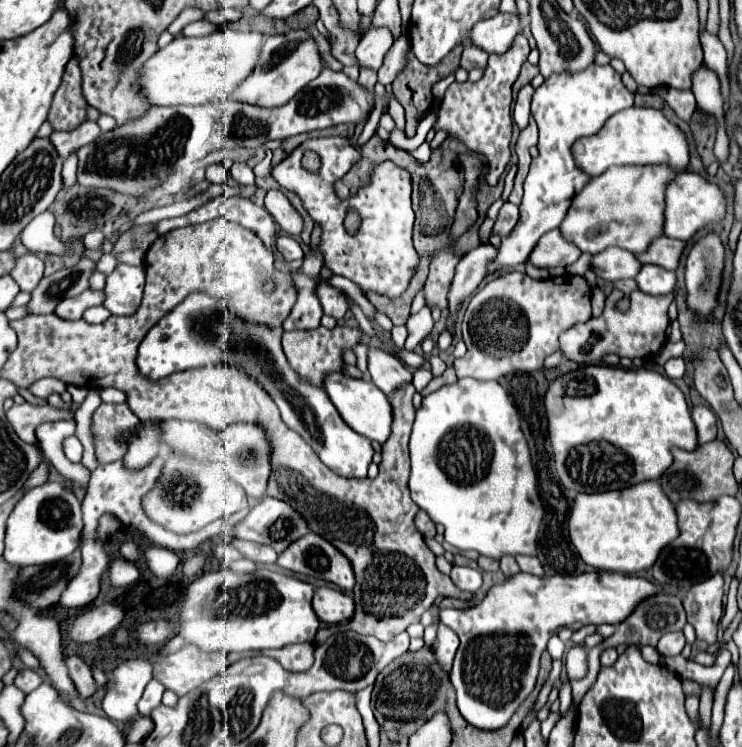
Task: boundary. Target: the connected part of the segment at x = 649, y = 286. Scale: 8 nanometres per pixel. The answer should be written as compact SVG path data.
M641 265L641 273L635 277L637 287L649 295L673 293L677 277L673 271L661 269L659 265Z

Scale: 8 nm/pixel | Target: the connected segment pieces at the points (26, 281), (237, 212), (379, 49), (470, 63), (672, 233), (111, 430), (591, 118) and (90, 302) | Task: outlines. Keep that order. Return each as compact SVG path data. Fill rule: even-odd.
M33 253L19 255L15 259L15 267L11 269L9 275L19 285L21 291L27 291L29 293L29 291L33 291L33 287L43 277L43 261L37 255L33 255Z
M215 197L209 203L205 203L203 207L191 211L189 215L159 221L157 233L165 235L165 233L171 233L173 229L187 227L187 225L199 225L199 223L205 223L205 221L215 219L219 215L257 233L269 251L275 249L277 225L275 225L273 217L263 207L255 205L253 201L237 199L237 197Z
M371 27L359 41L355 49L355 59L359 67L367 67L377 71L383 63L385 53L393 45L393 35L385 27Z
M467 45L463 55L461 55L461 67L467 69L467 71L471 71L475 67L487 67L487 57L489 55L485 55L481 49L477 49L473 45Z
M683 171L665 187L665 237L687 241L697 231L721 221L725 215L725 195L723 191L703 179L697 173Z
M101 403L95 409L91 415L91 435L99 464L104 465L124 457L133 427L137 427L137 417L133 411L129 411L127 403Z
M593 63L585 71L559 75L555 73L545 79L545 83L535 91L531 103L531 113L539 127L539 157L533 159L529 175L525 179L525 195L523 203L519 205L519 221L515 229L501 239L501 245L497 247L497 257L489 263L487 275L525 263L539 237L561 225L571 205L571 199L589 183L589 177L575 167L571 145L579 137L597 133L611 115L631 105L633 93L625 89L625 85L621 83L621 75L611 65L601 67Z
M87 289L85 293L77 295L77 297L71 297L71 299L65 299L57 305L55 313L63 319L81 319L83 311L89 309L89 307L95 307L95 305L101 305L105 299L105 293L103 291L93 291L93 289Z

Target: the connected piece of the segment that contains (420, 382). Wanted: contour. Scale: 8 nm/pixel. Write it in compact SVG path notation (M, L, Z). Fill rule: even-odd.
M417 369L417 371L413 373L413 385L415 385L417 391L425 389L431 379L433 379L433 375L431 375L431 371L427 371L427 369Z

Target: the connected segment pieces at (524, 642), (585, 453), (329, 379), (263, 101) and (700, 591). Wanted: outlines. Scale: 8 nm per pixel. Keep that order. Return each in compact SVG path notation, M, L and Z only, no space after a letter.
M593 571L583 573L577 577L563 577L563 575L551 575L551 577L535 577L529 573L517 573L513 577L507 577L505 583L493 585L485 599L471 609L443 609L441 611L441 623L445 623L449 629L453 629L459 635L459 649L453 661L451 669L451 683L457 693L457 707L463 715L463 719L485 731L501 729L509 723L513 713L519 709L519 705L529 697L529 693L535 687L537 675L539 675L539 659L543 651L547 649L547 641L557 635L563 627L569 627L571 631L577 631L585 625L601 625L601 623L613 623L619 625L623 619L627 619L633 609L645 599L657 593L659 587L649 583L641 577L629 577L621 573L605 573L605 571Z
M579 365L577 371L569 371L565 375L559 375L547 389L545 393L545 413L547 413L547 433L549 433L549 443L553 449L553 459L555 459L555 469L559 475L561 485L571 491L571 493L599 493L599 491L611 491L611 489L625 489L641 481L649 479L659 479L665 469L673 463L671 447L679 449L697 449L697 431L691 421L689 407L685 403L685 395L681 389L667 379L665 375L651 371L651 369L623 369L623 367L609 367L609 365Z
M329 373L325 377L323 389L329 395L331 403L337 407L339 415L345 419L345 423L351 429L355 429L359 435L365 435L367 439L373 439L379 443L385 443L389 439L391 421L393 421L391 405L389 405L389 399L385 397L385 393L381 393L371 381L353 379L353 377L343 375L343 373Z
M305 29L289 31L287 35L273 35L267 37L265 45L261 47L261 61L257 61L257 69L241 85L229 95L231 101L245 101L249 105L261 105L267 109L281 107L289 99L295 97L295 93L301 91L309 81L313 81L323 69L323 61L317 49L317 43Z
M715 573L709 581L693 585L685 599L683 607L687 621L695 627L697 637L705 639L709 645L717 643L717 625L723 615L723 573Z

